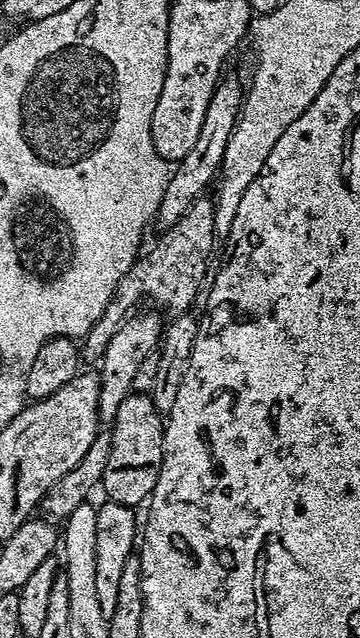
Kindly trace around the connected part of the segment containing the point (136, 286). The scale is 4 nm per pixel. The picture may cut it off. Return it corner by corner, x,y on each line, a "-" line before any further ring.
212,198
197,199
195,205
191,205
191,209
187,209
187,213
183,213
183,217
175,225
160,232
161,240
149,252
146,250
136,259
131,269
127,269
123,281
119,281
112,301
107,309
103,309
103,317
99,317
99,321
95,321
92,329
83,336
83,351
86,356
104,355
111,337
115,337
115,333
125,324
125,320
136,308
133,306
140,299
154,299
158,303
156,306
162,312
169,311
170,316
186,314
192,308
189,306
196,301
201,286
203,291
210,274
209,258
213,255
213,243
217,239
213,205

